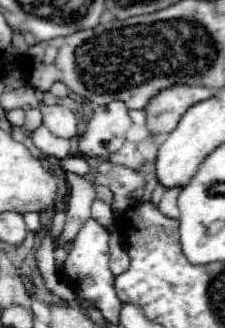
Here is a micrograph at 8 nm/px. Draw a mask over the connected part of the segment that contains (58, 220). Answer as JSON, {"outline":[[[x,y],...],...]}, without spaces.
{"outline":[[[55,211],[55,215],[53,215],[53,219],[51,219],[51,229],[49,229],[49,233],[51,233],[51,239],[55,241],[59,235],[61,235],[61,231],[63,231],[63,225],[65,225],[65,211]]]}

